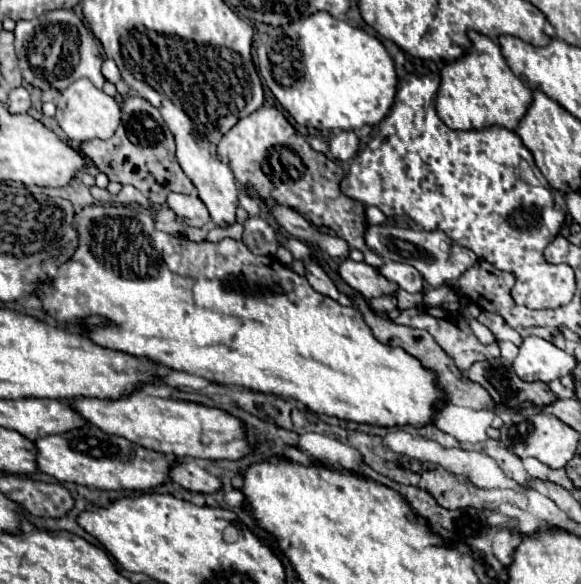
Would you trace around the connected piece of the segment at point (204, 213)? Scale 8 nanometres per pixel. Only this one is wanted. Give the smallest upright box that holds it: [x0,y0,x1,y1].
[168,192,210,228]

